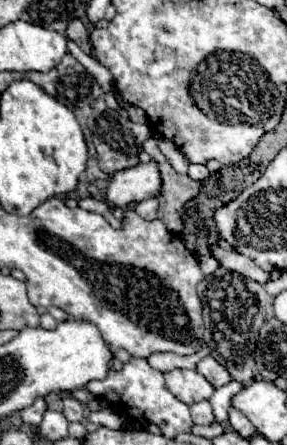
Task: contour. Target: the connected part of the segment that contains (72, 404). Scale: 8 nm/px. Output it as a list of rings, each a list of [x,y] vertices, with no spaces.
[[[67,396],[67,398],[63,398],[63,404],[65,404],[65,410],[63,410],[65,418],[67,418],[69,422],[81,422],[81,418],[85,416],[83,404],[81,404],[79,400],[75,400],[73,396]]]

